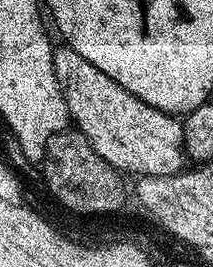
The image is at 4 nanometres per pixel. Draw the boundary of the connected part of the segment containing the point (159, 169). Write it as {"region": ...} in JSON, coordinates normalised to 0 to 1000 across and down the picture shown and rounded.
{"region":[[[286,172],[249,199],[258,232],[258,292],[277,292],[277,322],[305,356],[324,446],[352,468],[357,491],[385,494],[427,532],[446,577],[484,592],[554,644],[653,659],[826,659],[873,625],[869,592],[878,566],[869,521],[850,483],[854,453],[826,434],[803,434],[765,412],[728,412],[728,397],[690,397],[615,337],[577,337],[540,292],[502,292],[465,247],[427,247],[390,202],[352,202],[352,187],[319,172]]]}

